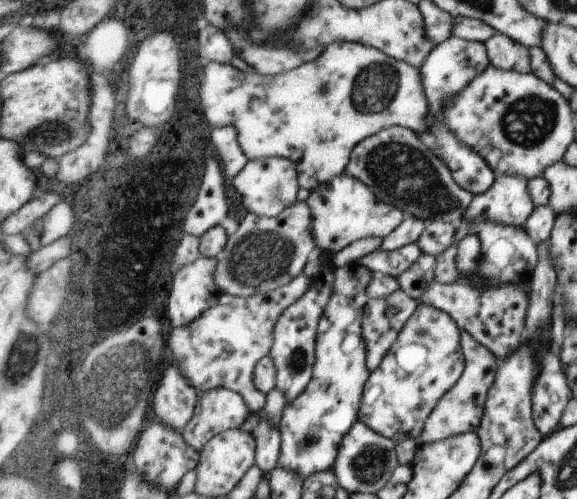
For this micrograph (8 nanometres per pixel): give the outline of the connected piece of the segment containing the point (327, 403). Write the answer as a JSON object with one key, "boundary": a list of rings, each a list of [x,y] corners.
{"boundary":[[[347,263],[343,267],[335,267],[333,283],[331,283],[331,297],[323,307],[323,313],[317,321],[317,337],[315,337],[315,363],[311,381],[291,403],[283,407],[279,433],[281,433],[281,457],[279,467],[291,471],[293,475],[301,477],[301,481],[309,479],[311,475],[327,475],[333,471],[335,461],[339,457],[339,447],[349,435],[349,431],[359,421],[363,391],[369,381],[369,367],[367,367],[367,349],[363,341],[363,315],[369,299],[365,297],[365,287],[373,279],[373,273],[359,263]]]}

